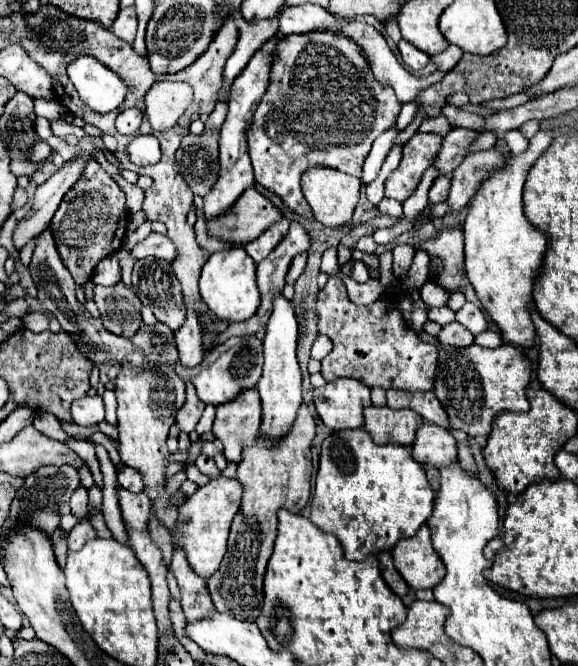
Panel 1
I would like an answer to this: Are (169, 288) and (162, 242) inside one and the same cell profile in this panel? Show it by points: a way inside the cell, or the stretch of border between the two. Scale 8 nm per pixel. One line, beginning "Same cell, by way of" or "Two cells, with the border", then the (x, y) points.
Two cells, with the border (137, 261), (140, 259), (145, 259), (146, 257), (155, 257), (158, 259), (166, 260), (167, 262), (171, 263)

